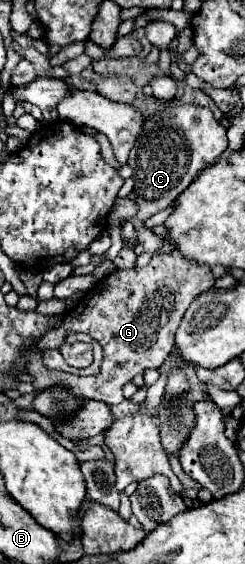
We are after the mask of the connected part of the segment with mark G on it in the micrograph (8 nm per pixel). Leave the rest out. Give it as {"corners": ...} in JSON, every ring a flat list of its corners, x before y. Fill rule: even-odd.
{"corners":[[177,252,153,256,141,270,111,272,107,278,99,280,73,310,65,314,63,326,53,328,39,342,39,348,57,348,63,344,67,332,91,334,103,346,101,374,93,378,79,378,65,372,47,370,39,360,37,348,35,356,31,356,27,362,27,372,35,376,35,390,61,384,67,386,73,396,87,396,89,400,101,400,109,406,123,402,121,388,131,382,135,374,143,374,147,368,159,368,163,364,163,360,173,352,179,318,185,314,193,298,211,290,213,286,215,276,211,274,211,268,191,264]]}

